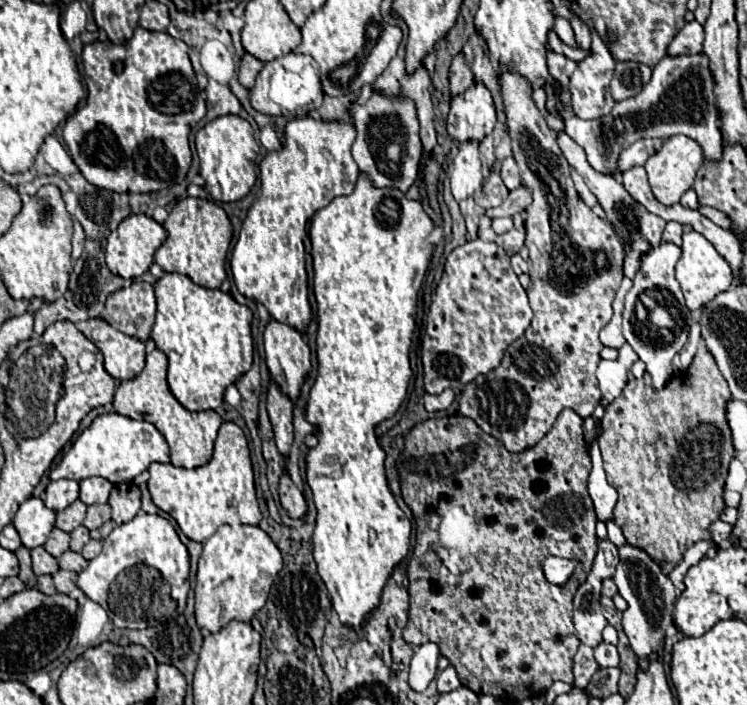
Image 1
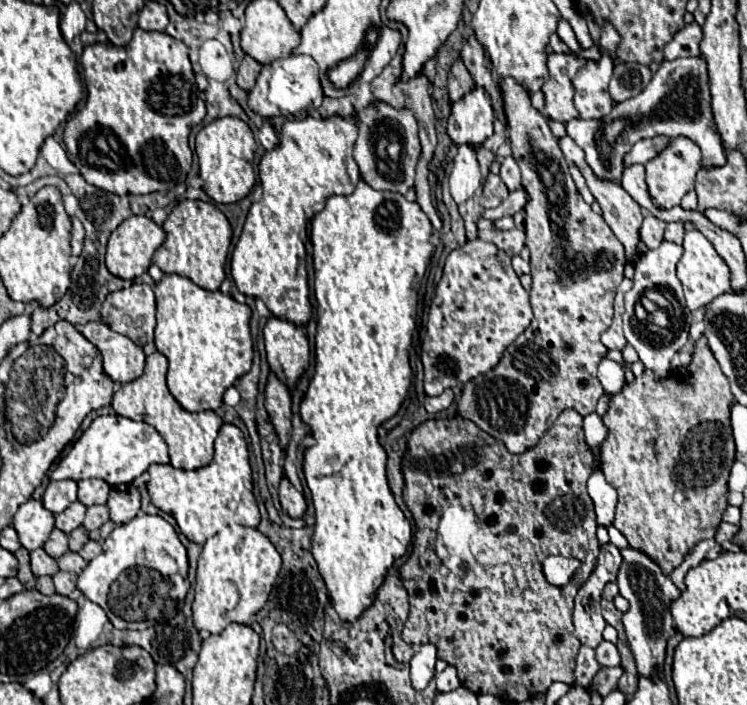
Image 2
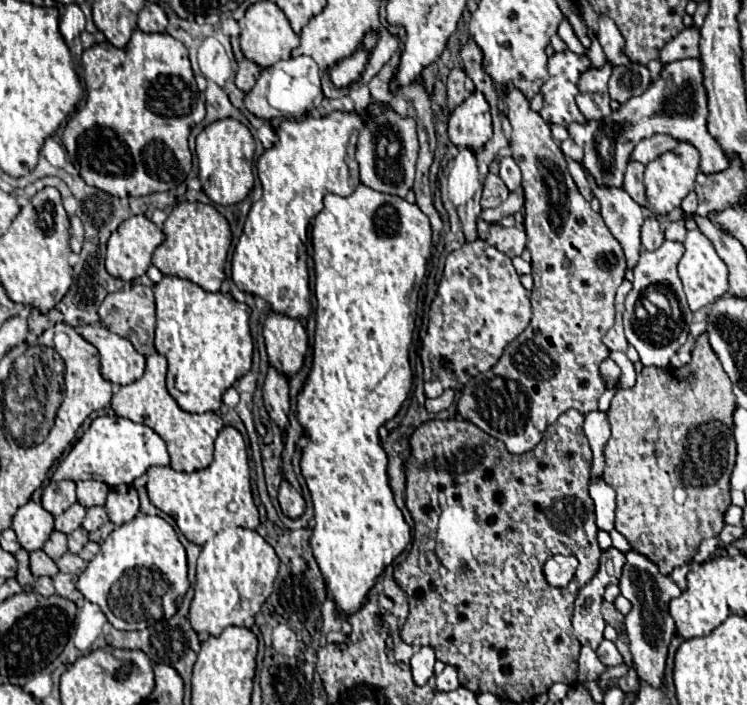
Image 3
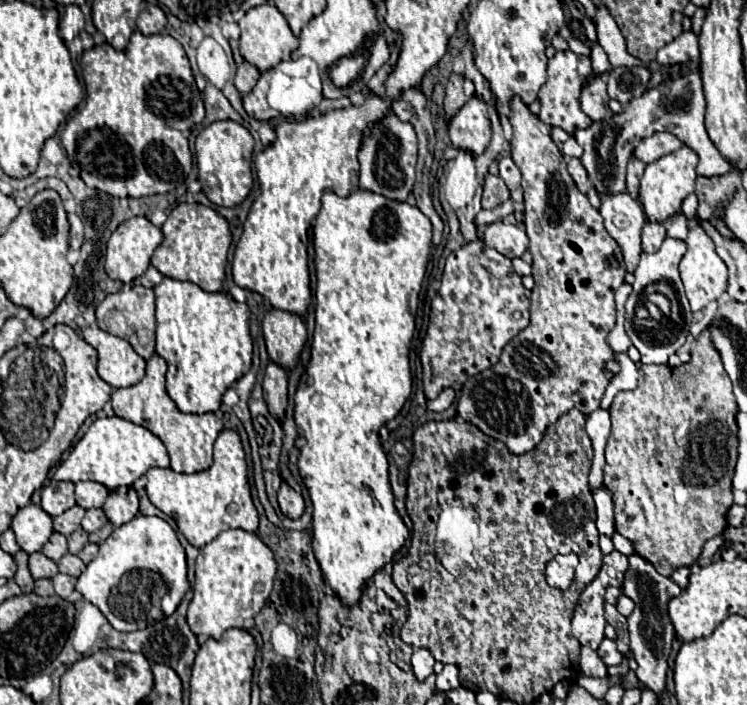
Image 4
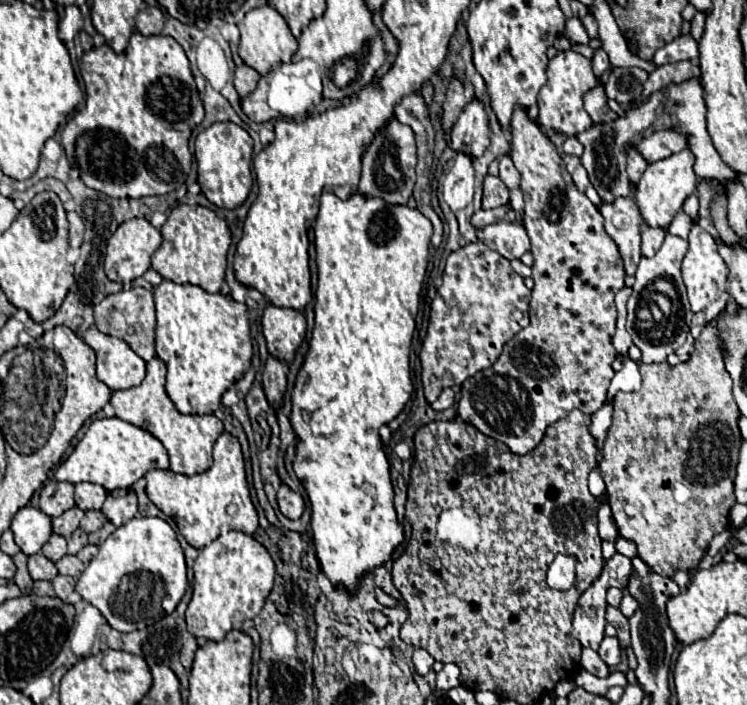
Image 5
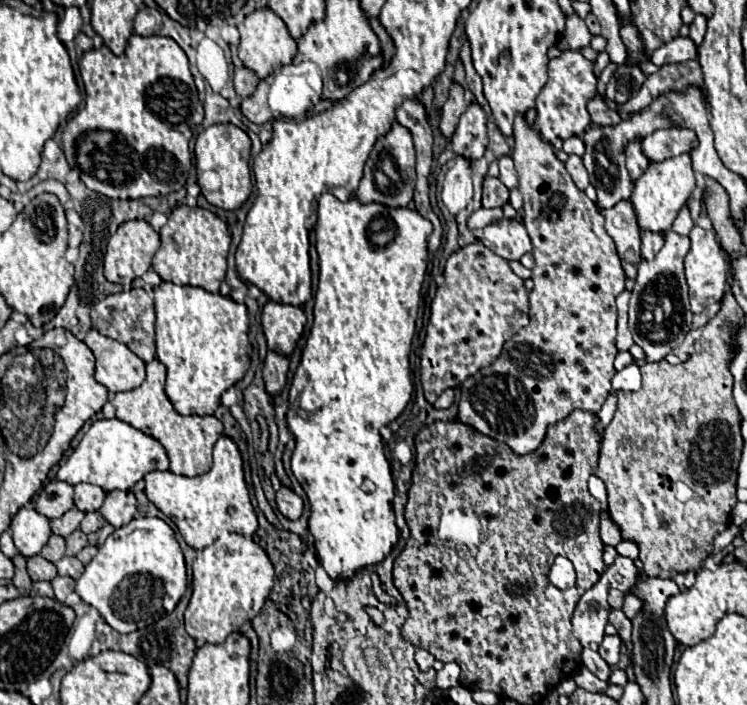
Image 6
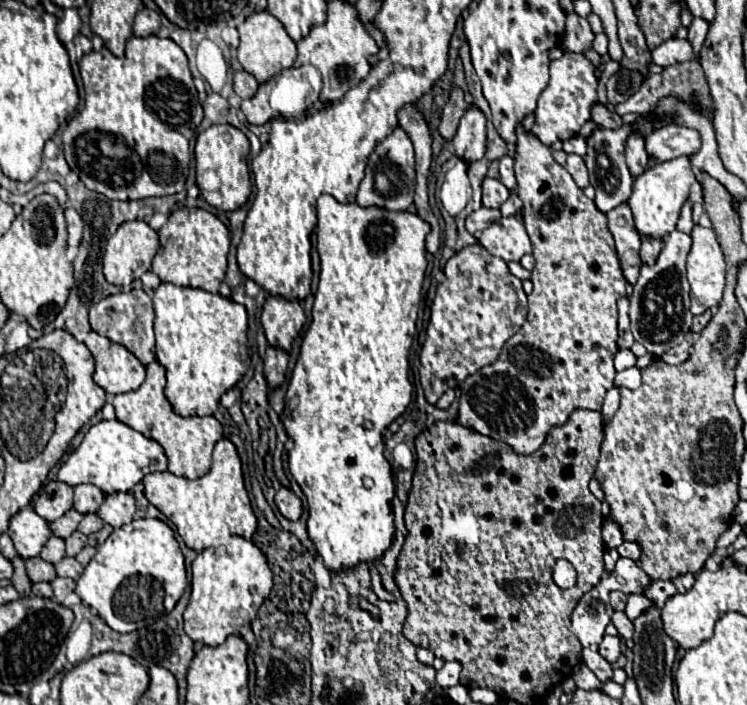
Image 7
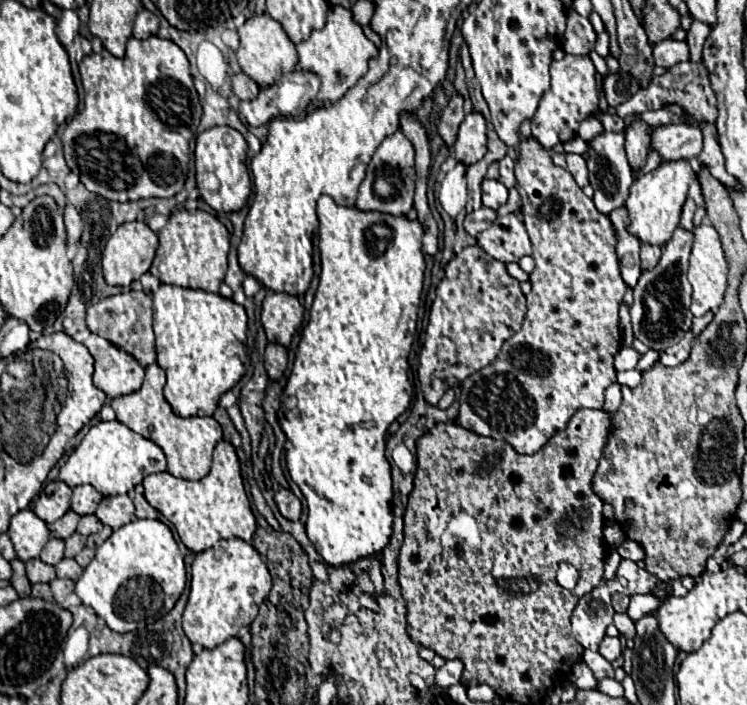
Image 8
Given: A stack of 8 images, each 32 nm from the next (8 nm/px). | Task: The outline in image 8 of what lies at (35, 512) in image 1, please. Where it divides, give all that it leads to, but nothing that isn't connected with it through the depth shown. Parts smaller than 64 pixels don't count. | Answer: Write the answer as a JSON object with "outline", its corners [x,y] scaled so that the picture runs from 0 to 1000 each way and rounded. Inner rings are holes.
{"outline":[[[27,723],[16,732],[11,760],[19,772],[21,789],[29,797],[51,791],[59,772],[67,766],[67,752],[43,723]]]}

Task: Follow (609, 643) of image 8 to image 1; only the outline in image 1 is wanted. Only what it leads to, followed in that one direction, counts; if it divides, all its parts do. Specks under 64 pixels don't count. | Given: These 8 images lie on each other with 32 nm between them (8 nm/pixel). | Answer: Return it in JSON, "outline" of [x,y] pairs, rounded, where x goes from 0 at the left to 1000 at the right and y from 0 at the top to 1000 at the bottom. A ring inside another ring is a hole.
{"outline":[[[806,911],[806,913],[801,913],[801,916],[795,919],[795,933],[798,933],[798,939],[803,942],[803,948],[827,945],[827,939],[830,939],[825,916],[822,916],[822,913],[811,913],[811,911]]]}

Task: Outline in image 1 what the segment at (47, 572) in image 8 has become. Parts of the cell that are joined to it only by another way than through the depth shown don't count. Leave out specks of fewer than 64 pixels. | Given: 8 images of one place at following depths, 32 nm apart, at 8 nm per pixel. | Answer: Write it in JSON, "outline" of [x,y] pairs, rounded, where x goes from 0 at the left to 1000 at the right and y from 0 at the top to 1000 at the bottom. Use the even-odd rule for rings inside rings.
{"outline":[[[56,774],[46,777],[40,786],[43,786],[43,809],[48,817],[78,811],[78,794],[72,789],[67,789]]]}

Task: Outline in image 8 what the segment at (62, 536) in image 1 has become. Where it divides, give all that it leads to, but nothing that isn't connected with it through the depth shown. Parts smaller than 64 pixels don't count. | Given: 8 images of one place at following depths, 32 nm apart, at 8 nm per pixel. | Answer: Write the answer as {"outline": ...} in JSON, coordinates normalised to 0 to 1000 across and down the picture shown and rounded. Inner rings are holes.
{"outline":[[[67,763],[59,774],[59,780],[54,783],[54,794],[67,803],[75,803],[83,791],[86,791],[86,769],[78,763]]]}

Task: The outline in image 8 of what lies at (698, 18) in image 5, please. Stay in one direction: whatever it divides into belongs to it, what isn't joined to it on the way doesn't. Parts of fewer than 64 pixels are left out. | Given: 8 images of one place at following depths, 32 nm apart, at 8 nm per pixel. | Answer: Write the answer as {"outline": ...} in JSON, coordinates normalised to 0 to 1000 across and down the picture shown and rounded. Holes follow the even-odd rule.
{"outline":[[[934,28],[926,31],[926,40],[921,43],[918,60],[921,60],[921,71],[924,71],[924,85],[926,88],[937,88],[940,85],[940,65],[945,51],[950,48],[950,40]]]}

